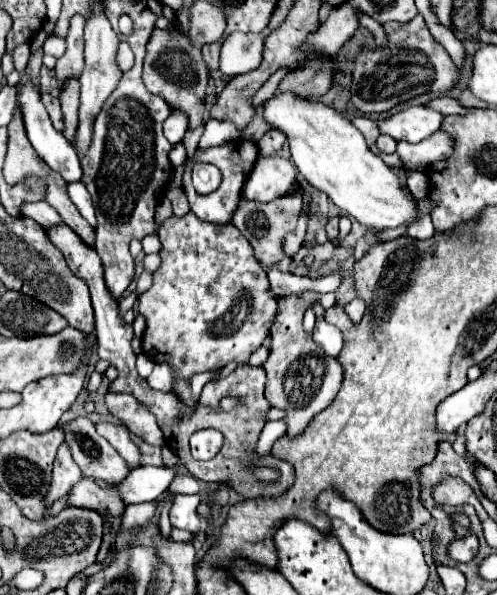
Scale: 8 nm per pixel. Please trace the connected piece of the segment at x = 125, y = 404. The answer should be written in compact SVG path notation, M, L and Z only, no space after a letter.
M108 393L106 395L106 407L110 413L114 413L134 435L142 437L146 443L164 447L164 435L160 433L160 427L156 425L156 417L144 409L132 395L126 393Z

